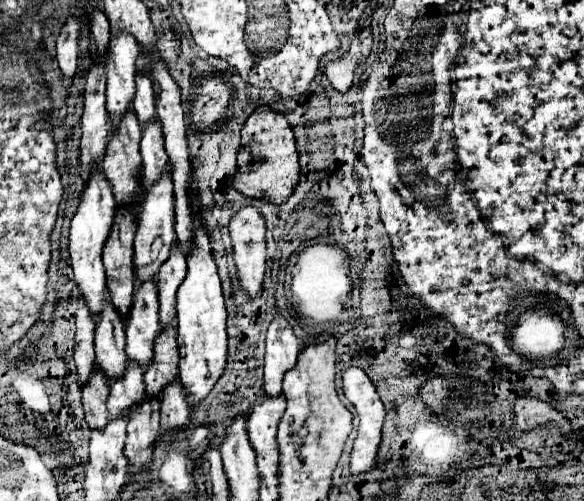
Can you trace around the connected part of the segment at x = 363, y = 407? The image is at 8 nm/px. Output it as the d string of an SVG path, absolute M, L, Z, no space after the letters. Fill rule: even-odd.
M355 366L343 372L343 392L345 392L347 400L355 406L357 416L359 416L359 434L357 434L357 440L355 440L353 452L351 452L351 474L359 476L377 466L377 450L381 444L381 426L385 420L383 418L383 402L377 394L373 382L367 378L367 374Z

